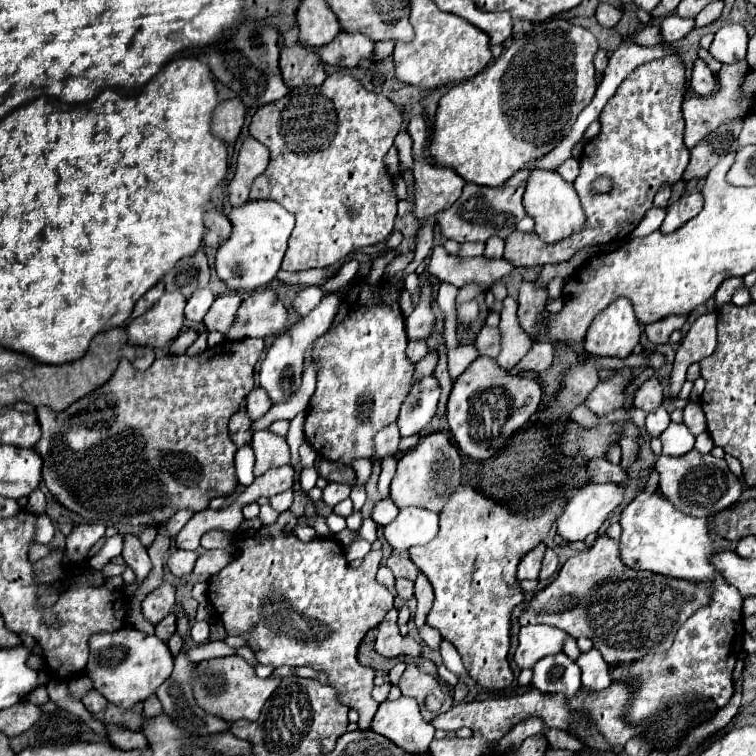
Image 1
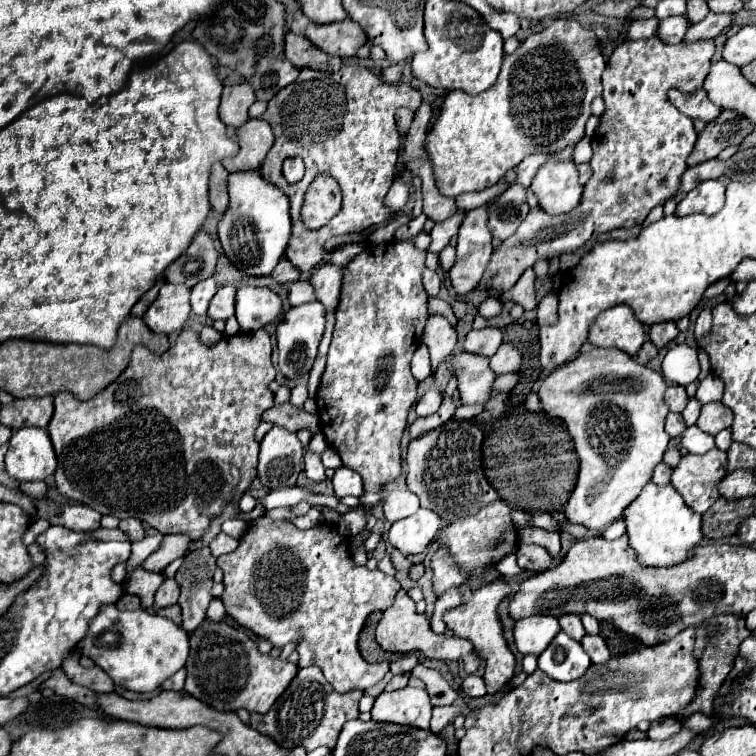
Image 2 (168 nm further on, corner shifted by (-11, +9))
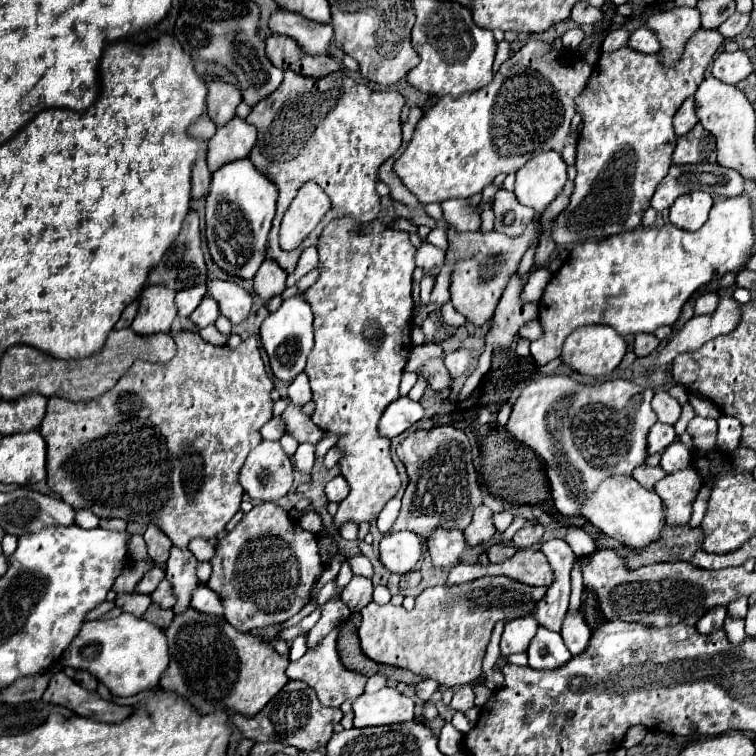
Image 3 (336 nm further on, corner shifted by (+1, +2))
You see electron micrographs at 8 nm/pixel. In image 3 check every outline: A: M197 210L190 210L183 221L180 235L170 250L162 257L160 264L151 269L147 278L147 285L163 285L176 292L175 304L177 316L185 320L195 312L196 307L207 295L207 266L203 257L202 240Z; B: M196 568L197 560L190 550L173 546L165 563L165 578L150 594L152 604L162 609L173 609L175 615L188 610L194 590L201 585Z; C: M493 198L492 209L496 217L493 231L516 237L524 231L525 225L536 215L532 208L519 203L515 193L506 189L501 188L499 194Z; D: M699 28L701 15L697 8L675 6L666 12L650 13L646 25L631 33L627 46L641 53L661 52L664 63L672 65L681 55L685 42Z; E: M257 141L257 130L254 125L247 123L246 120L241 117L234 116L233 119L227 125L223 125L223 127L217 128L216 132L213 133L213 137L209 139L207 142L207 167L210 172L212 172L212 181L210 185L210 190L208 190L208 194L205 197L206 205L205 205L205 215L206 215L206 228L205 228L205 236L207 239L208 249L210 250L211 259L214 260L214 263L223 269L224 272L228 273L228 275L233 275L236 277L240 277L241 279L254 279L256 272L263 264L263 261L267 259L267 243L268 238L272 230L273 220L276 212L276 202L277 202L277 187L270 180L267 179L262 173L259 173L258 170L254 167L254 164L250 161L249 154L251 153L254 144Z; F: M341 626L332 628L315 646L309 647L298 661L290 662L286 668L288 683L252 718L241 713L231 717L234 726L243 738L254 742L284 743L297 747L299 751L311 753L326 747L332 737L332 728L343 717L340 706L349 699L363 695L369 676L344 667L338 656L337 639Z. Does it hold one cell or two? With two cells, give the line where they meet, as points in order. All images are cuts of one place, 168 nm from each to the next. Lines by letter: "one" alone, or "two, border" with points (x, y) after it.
A: two, border (205, 282), (194, 284), (188, 288), (182, 288), (176, 292)
B: two, border (164, 578), (171, 585), (174, 597), (173, 608)
C: one
D: two, border (645, 26), (658, 37), (661, 51)
E: two, border (248, 158), (226, 163), (213, 174)
F: two, border (289, 680), (296, 679), (307, 683), (323, 704), (338, 708)

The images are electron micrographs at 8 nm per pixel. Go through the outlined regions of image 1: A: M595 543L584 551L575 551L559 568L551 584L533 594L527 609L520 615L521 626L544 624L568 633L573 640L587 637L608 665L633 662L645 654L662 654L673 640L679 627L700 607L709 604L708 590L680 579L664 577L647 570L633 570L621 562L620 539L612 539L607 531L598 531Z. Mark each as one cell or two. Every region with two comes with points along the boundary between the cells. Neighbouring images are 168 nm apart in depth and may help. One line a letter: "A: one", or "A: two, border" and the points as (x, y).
A: one

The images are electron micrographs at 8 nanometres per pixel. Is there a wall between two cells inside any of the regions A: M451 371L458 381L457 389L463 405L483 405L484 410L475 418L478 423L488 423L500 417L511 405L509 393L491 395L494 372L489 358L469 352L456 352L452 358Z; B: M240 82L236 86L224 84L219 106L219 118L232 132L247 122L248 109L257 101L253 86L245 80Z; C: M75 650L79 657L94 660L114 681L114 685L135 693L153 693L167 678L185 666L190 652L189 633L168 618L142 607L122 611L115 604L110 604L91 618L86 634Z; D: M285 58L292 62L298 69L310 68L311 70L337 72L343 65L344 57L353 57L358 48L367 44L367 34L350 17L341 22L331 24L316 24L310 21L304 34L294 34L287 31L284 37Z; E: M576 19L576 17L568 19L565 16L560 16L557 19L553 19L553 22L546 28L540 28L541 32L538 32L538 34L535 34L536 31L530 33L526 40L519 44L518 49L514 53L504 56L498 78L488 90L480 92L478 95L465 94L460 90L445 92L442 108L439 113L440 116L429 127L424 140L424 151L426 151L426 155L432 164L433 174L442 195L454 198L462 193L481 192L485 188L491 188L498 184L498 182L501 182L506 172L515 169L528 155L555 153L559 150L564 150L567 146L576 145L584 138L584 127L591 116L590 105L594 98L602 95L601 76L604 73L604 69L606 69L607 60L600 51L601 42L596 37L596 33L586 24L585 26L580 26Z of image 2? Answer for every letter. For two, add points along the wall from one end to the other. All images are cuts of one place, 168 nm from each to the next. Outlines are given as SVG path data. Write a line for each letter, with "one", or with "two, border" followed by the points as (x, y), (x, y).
A: one
B: one
C: one
D: two, border (302, 35), (322, 50), (338, 55), (341, 58)
E: one

